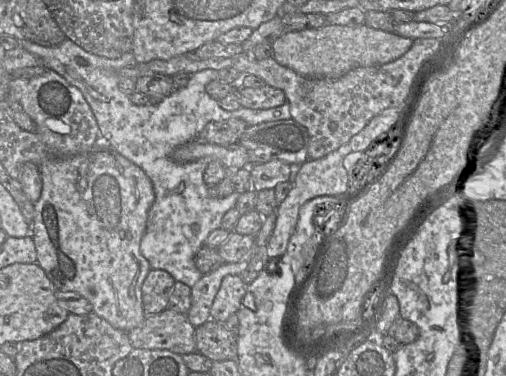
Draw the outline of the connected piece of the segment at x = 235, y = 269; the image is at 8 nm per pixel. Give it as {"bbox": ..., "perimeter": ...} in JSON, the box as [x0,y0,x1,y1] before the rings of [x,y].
{"bbox":[186,244,257,327],"perimeter":[[[256,244],[238,262],[223,263],[215,271],[204,274],[191,287],[191,307],[186,314],[194,327],[199,327],[209,319],[210,309],[222,279],[227,275],[240,275],[257,252]]]}

